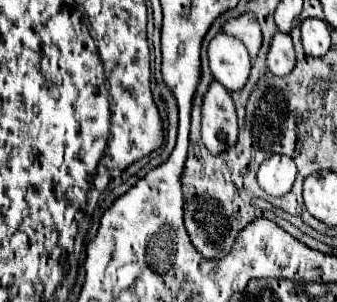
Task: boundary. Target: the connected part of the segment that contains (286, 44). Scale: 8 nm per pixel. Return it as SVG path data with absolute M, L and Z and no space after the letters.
M275 33L267 53L267 69L273 75L285 77L287 73L291 73L293 65L295 65L295 49L291 37L287 33Z

